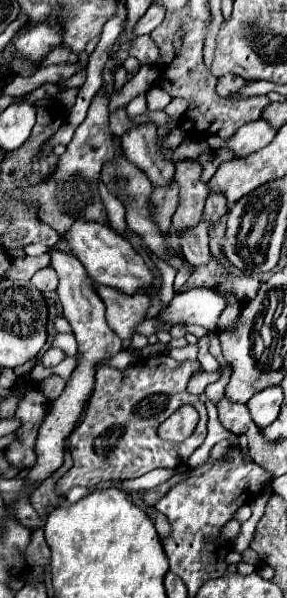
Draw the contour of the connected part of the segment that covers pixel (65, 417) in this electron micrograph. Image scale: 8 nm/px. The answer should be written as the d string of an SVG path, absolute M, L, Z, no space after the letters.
M52 249L50 251L50 257L52 257L52 267L54 267L54 271L58 273L58 279L60 279L58 297L60 297L60 303L64 307L64 317L72 325L74 337L78 341L78 355L76 355L74 373L70 375L70 379L68 379L64 391L60 393L60 397L50 403L50 409L48 409L48 413L46 413L46 417L44 417L40 429L38 429L36 447L34 447L34 451L36 451L36 463L28 469L28 475L24 477L24 485L26 487L42 483L56 469L62 467L62 463L64 463L64 439L76 427L76 423L78 423L78 419L80 419L80 415L84 411L84 405L92 397L94 381L96 381L94 375L96 375L98 365L104 359L110 359L118 351L122 351L122 341L108 327L108 323L104 319L104 309L106 307L104 307L102 299L96 295L96 291L92 287L92 279L88 277L88 273L82 267L82 263L76 257L72 257L72 255L64 253L64 251L58 251L58 249Z

